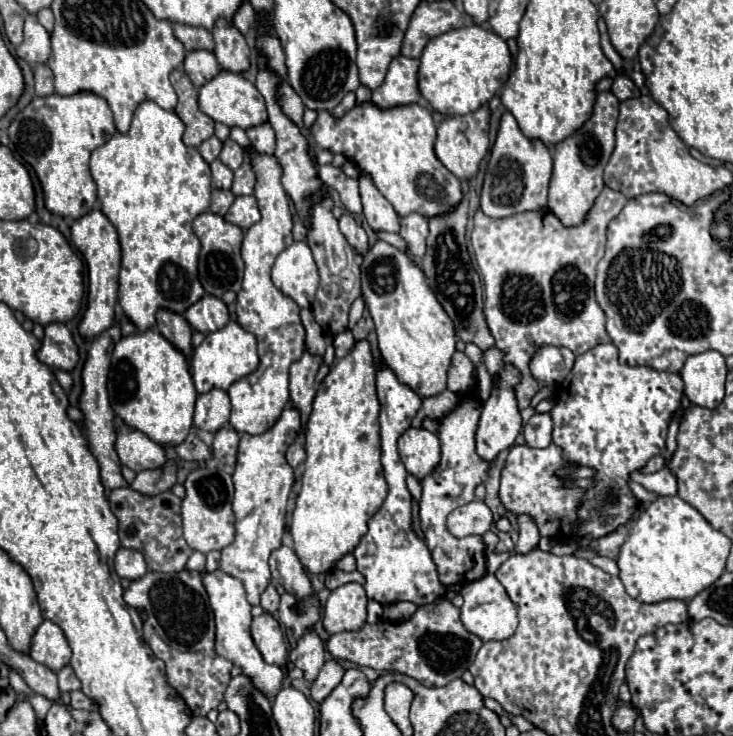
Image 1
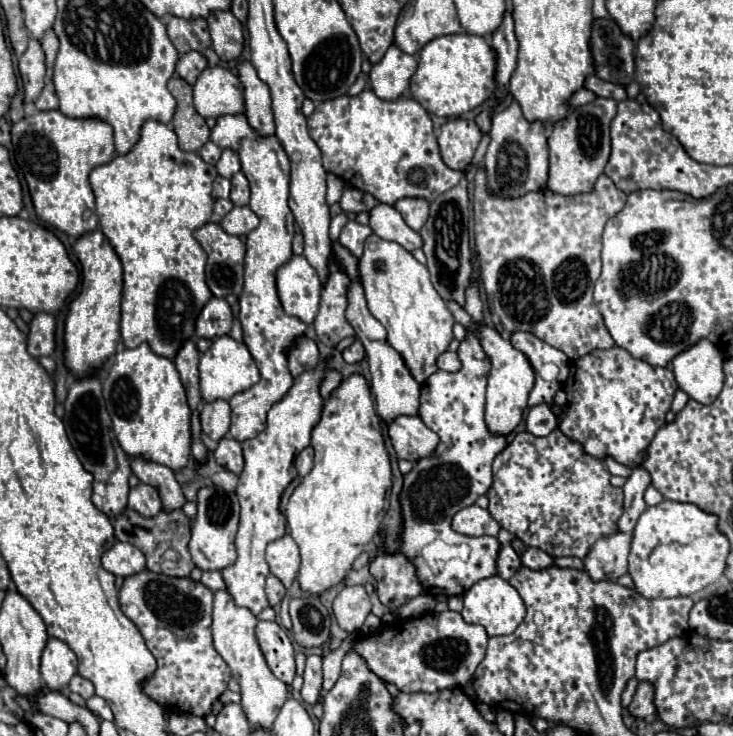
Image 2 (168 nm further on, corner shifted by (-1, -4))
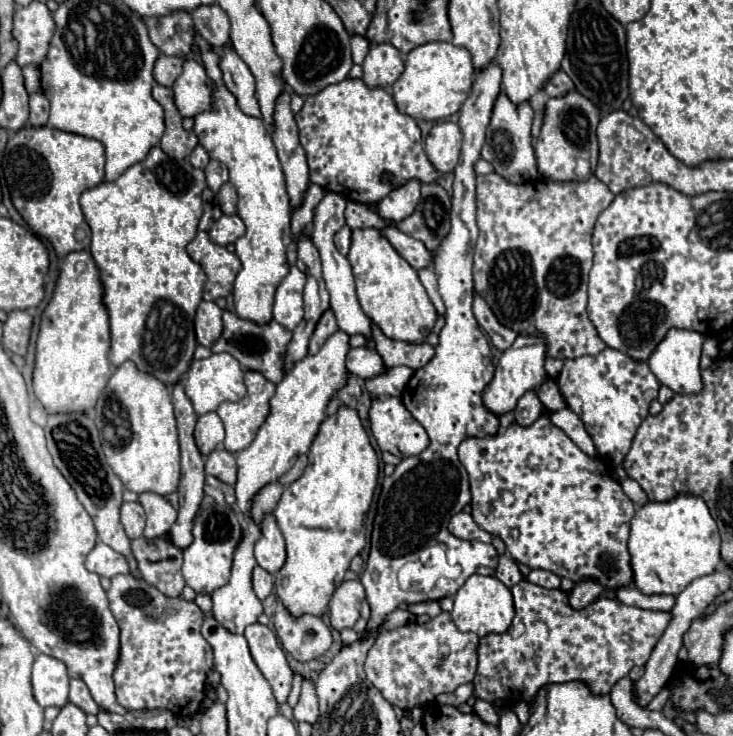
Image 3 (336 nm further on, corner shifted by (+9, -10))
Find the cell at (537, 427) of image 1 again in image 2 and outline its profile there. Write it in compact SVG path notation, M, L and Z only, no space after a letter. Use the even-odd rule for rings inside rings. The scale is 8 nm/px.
M543 402L539 406L529 408L529 414L525 418L525 426L535 436L547 436L551 430L557 428L557 416L553 414L551 406Z

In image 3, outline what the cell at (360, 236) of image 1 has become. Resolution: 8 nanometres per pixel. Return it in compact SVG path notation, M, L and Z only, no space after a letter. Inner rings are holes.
M343 226L343 228L335 234L335 246L337 246L337 250L339 250L343 256L347 256L349 246L351 246L351 228L349 228L349 226Z

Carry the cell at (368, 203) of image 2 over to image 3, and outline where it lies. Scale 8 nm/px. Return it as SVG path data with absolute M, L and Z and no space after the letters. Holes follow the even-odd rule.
M411 180L409 184L385 196L385 200L377 204L377 214L389 222L401 222L413 214L419 198L421 198L421 184L417 180Z

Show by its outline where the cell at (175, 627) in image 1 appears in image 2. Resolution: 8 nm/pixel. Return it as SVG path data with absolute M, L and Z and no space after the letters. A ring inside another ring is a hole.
M141 570L139 574L125 578L119 590L119 602L125 616L131 618L145 636L147 646L155 644L151 648L155 648L155 656L159 658L155 674L143 682L143 692L171 712L193 716L211 714L213 702L227 690L231 678L229 666L213 648L213 592L191 578L169 578L151 570Z

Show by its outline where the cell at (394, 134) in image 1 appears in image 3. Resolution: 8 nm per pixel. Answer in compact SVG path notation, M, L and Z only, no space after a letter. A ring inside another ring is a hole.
M343 80L341 84L331 84L325 92L317 96L307 96L305 106L297 114L301 146L307 152L311 182L319 184L323 190L345 194L347 200L377 204L395 188L407 184L409 180L419 180L421 184L431 184L439 180L437 170L425 156L421 146L421 130L417 122L401 114L393 102L393 96L385 88L367 88L363 80Z

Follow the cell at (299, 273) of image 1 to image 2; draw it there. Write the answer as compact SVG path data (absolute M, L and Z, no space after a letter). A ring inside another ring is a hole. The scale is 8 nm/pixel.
M293 256L277 272L279 300L289 316L311 324L319 310L321 280L305 256Z

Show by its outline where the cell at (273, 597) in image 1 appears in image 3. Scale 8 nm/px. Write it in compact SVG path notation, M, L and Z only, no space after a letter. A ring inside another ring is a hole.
M255 566L255 570L253 570L253 590L255 590L259 600L265 600L275 590L275 578L269 572L265 572L263 568Z

